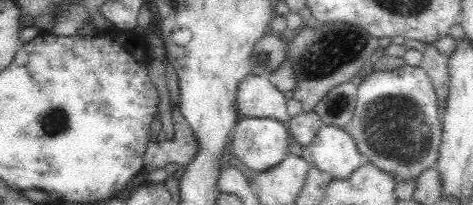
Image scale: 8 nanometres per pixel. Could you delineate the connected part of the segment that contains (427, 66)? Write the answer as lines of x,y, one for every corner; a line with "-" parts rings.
427,44
420,64
434,85
442,114
445,112
445,101
450,84
448,60
450,60
450,55
440,52
433,44

